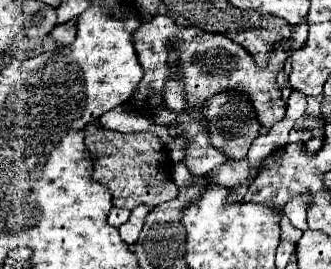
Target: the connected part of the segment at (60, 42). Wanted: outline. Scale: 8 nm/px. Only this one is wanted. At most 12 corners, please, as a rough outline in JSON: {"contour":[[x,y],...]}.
{"contour":[[75,20],[57,24],[51,32],[61,48],[75,40]]}

